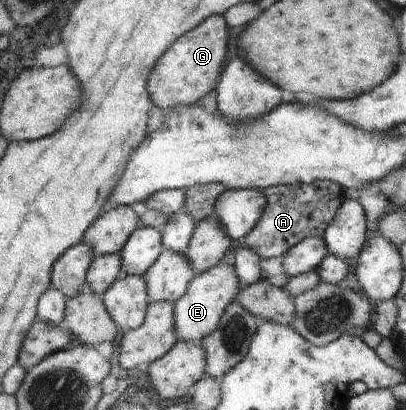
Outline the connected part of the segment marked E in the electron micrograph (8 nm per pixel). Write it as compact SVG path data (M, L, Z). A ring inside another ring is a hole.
M224 261L200 275L193 276L188 283L186 293L174 302L174 329L177 341L200 342L210 333L214 333L222 313L235 301L239 289L240 283L234 273L234 267L226 265Z

